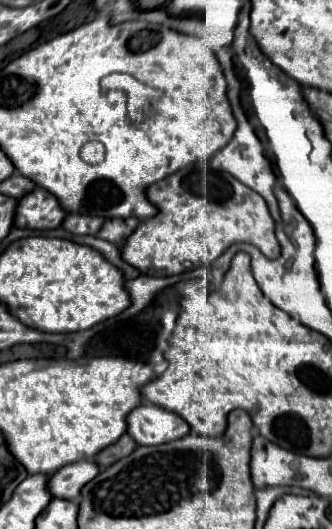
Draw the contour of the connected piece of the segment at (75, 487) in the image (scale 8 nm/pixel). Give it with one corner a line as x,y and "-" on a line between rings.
78,461
58,469
50,477
50,491
54,497
76,501
86,483
90,483
100,473
100,467
94,461

